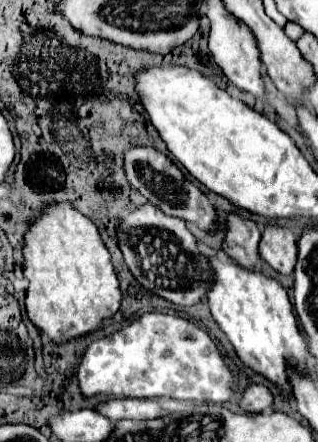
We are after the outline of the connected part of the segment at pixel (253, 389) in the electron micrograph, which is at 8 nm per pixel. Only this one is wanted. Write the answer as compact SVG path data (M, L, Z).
M251 385L243 399L241 399L241 407L247 413L265 413L273 409L273 393L269 387L265 385Z

